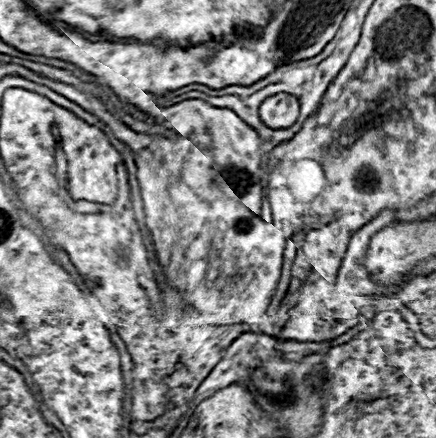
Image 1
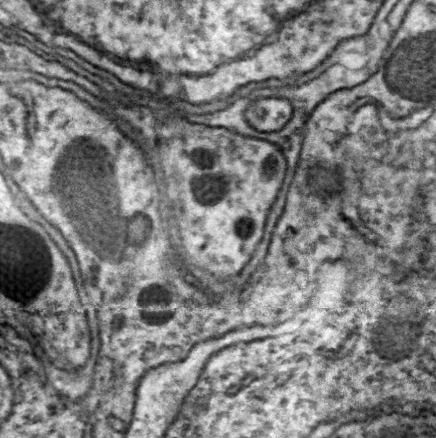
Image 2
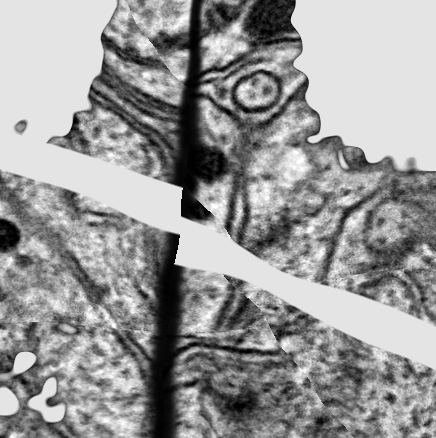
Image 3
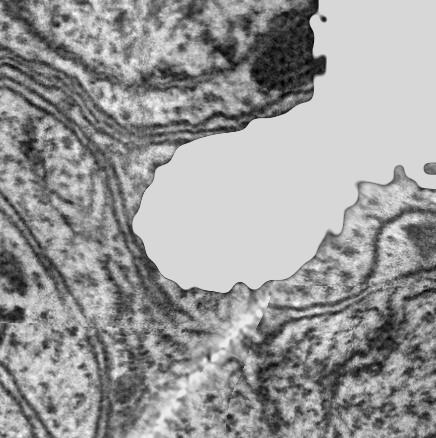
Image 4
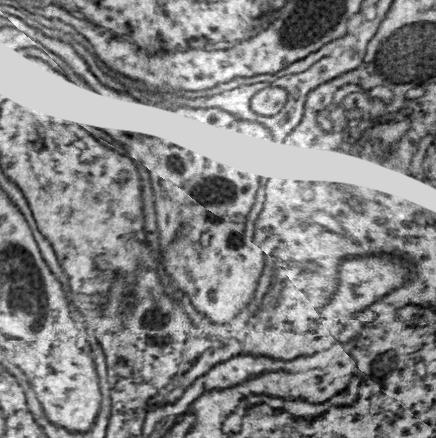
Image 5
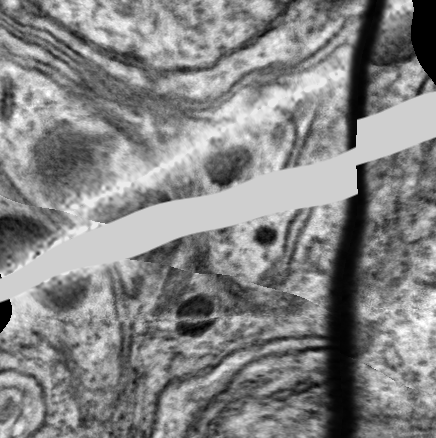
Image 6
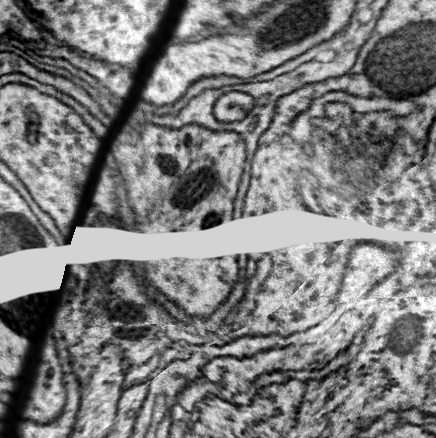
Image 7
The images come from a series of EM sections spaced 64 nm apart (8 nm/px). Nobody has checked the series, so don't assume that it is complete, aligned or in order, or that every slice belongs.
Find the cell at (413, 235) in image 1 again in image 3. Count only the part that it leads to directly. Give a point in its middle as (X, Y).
(393, 222)

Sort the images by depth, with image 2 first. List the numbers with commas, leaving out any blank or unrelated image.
2, 6, 7, 5, 4, 3, 1

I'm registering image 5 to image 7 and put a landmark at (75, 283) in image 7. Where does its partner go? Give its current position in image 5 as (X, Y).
(110, 292)

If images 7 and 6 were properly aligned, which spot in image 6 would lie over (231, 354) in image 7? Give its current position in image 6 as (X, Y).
(268, 357)

